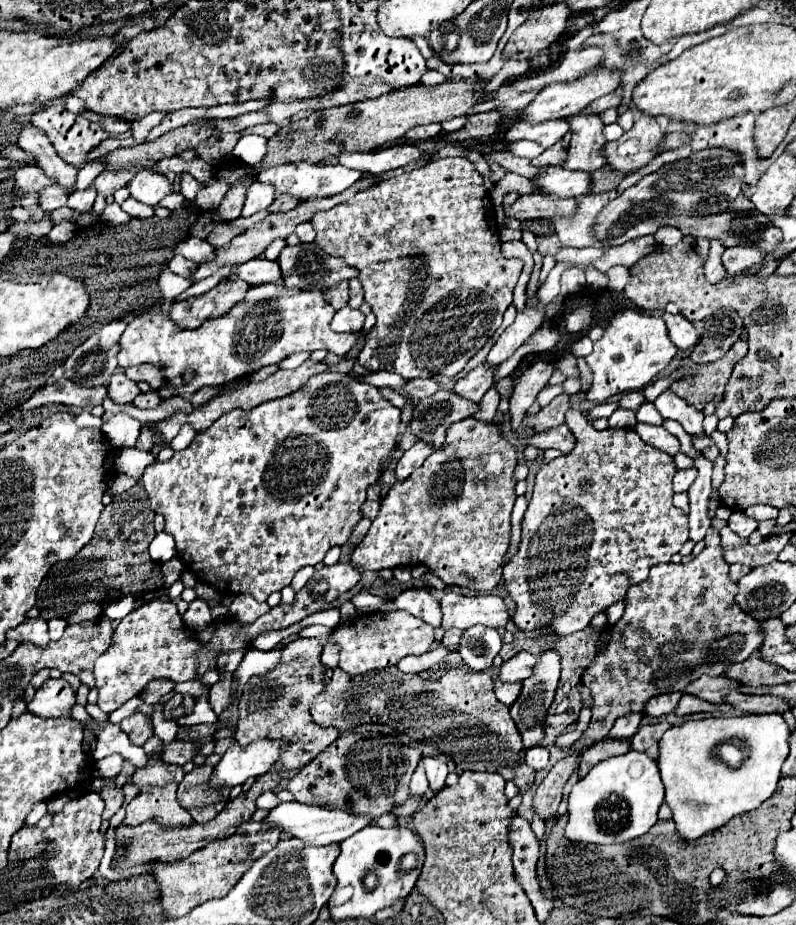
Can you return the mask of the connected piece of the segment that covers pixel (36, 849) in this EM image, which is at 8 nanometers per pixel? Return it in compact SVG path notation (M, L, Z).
M44 814L42 820L38 824L34 824L34 826L24 824L24 828L12 838L8 858L12 862L18 862L18 860L28 860L28 858L42 856L44 854L44 848L48 848L48 844L44 844L42 830L48 824L52 824L52 816L50 814Z

